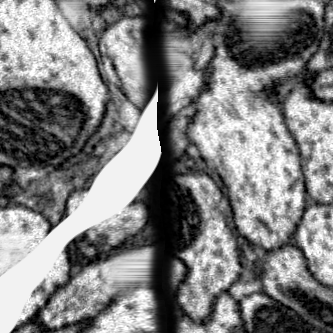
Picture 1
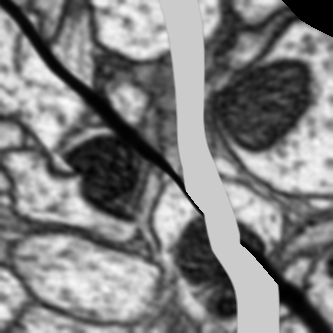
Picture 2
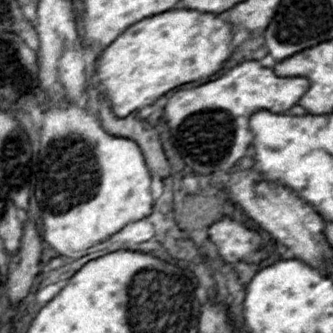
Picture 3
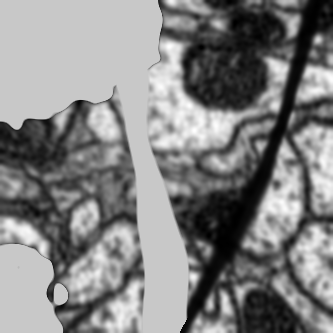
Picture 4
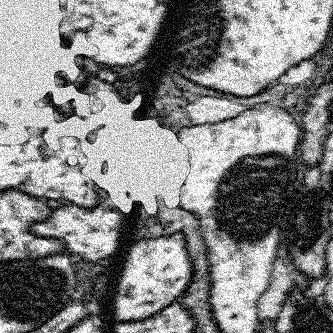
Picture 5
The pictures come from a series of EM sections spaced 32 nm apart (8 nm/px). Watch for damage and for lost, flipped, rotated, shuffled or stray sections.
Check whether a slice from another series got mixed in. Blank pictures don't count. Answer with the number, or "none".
none

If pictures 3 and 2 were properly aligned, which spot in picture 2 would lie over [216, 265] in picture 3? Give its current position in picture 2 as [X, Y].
[160, 100]

